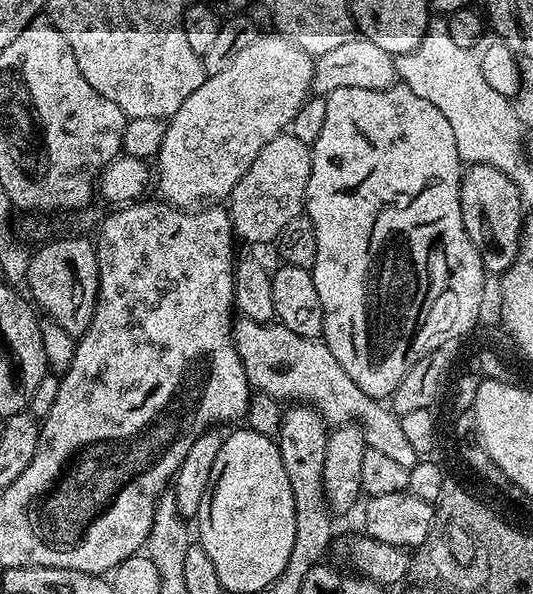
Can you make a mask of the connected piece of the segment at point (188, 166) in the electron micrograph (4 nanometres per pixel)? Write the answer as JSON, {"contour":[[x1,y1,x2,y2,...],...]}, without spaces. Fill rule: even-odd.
{"contour":[[269,31,265,35,257,35,251,43,240,52,230,63,230,67,226,67,222,71,218,71,218,75,205,76,202,87,198,87,198,91,194,91,194,95,190,95,190,99,186,99,186,103,182,103,182,107,178,107,178,111,173,117,167,118,166,135,162,139,162,147,160,152,154,158,154,193,159,200,166,205,172,205,176,209,193,210,197,207,207,206,209,203,223,202,234,191,234,187,238,183,238,179,242,179,242,175,246,175,246,171,250,167,250,163,254,163,254,159,258,155,258,151,262,151,262,147,266,147,266,143,270,143,270,139,279,137,291,126,294,115,298,115,298,107,302,107,302,103,308,100,313,92,312,78,316,76,316,62,312,54,302,51,302,47,298,47,294,43,290,43,290,39,286,39,282,34]]}

